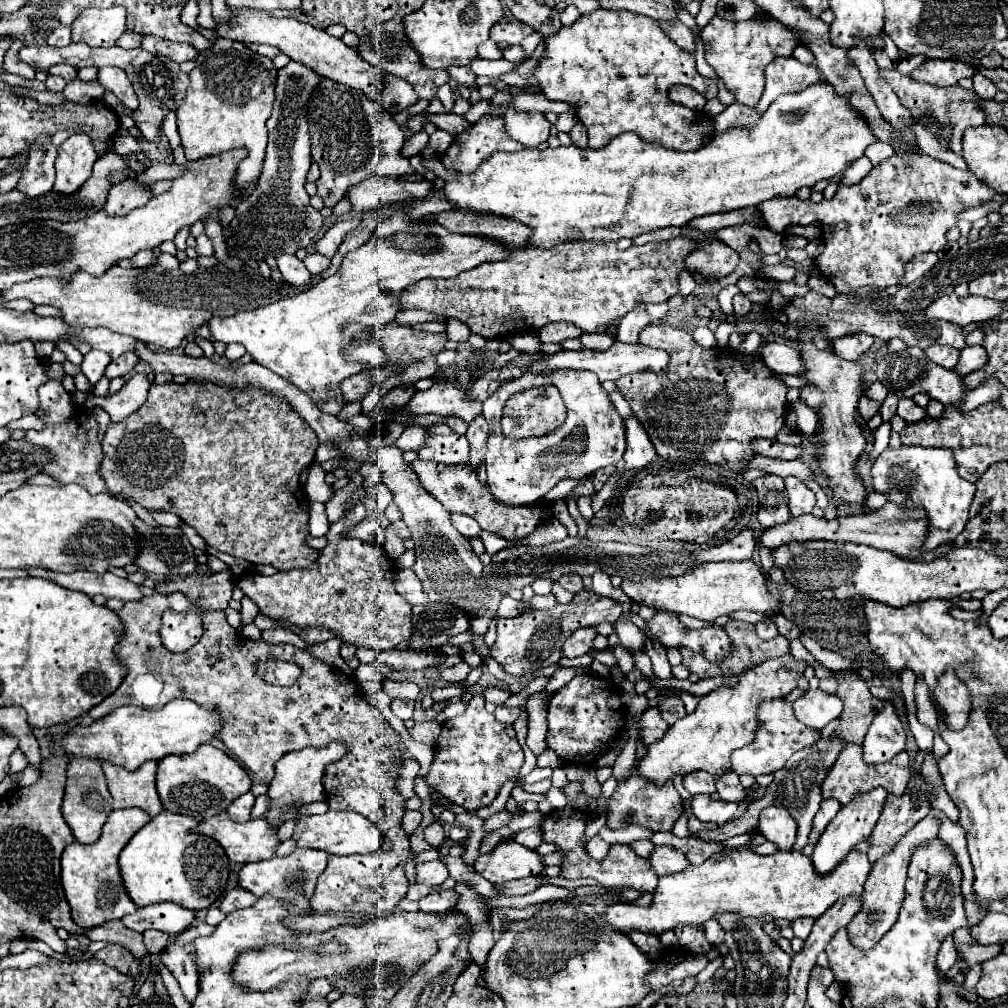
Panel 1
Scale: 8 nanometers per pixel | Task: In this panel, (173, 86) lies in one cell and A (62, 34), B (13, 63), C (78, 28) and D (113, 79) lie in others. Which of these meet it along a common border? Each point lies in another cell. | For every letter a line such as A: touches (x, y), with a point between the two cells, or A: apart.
A: touches (57, 47)
B: touches (26, 62)
C: touches (92, 45)
D: touches (129, 79)

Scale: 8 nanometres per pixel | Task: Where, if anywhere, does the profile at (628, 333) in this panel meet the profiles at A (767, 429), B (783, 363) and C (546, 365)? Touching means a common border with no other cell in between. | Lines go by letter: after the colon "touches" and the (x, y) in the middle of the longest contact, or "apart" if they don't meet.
A: touches (642, 329)
B: apart
C: touches (627, 342)

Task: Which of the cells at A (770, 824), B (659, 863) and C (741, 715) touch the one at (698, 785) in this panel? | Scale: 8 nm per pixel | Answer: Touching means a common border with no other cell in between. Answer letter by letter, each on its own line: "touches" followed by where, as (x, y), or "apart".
A: apart
B: apart
C: touches (702, 770)

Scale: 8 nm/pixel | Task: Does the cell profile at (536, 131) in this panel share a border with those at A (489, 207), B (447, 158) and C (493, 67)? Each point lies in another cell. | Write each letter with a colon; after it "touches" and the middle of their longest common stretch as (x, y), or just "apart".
A: touches (528, 148)
B: touches (507, 134)
C: apart

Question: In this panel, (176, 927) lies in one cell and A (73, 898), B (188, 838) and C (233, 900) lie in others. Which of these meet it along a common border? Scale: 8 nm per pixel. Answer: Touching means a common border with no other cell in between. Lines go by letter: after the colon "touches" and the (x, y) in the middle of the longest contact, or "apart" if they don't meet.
A: touches (129, 914)
B: touches (170, 902)
C: apart

